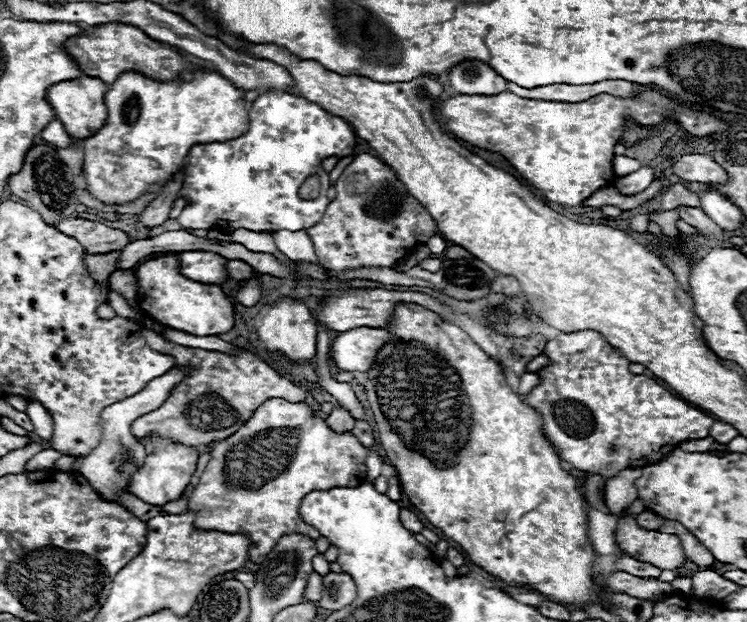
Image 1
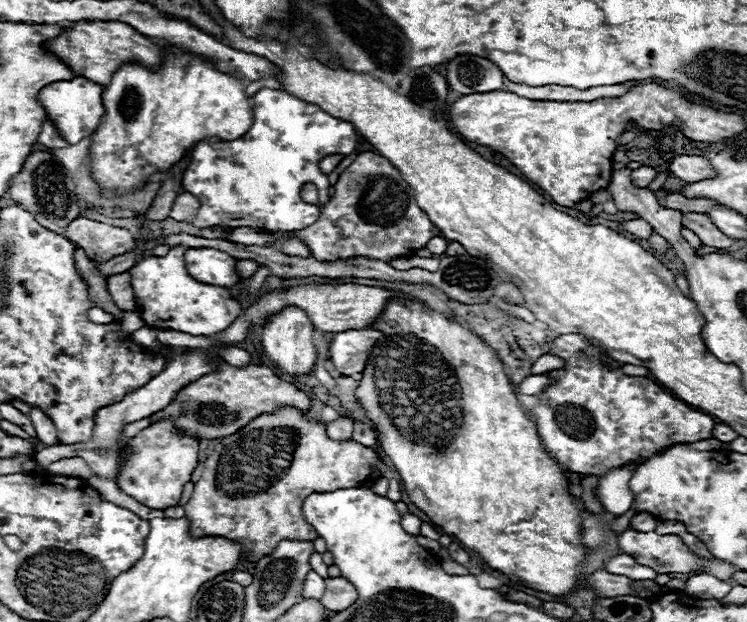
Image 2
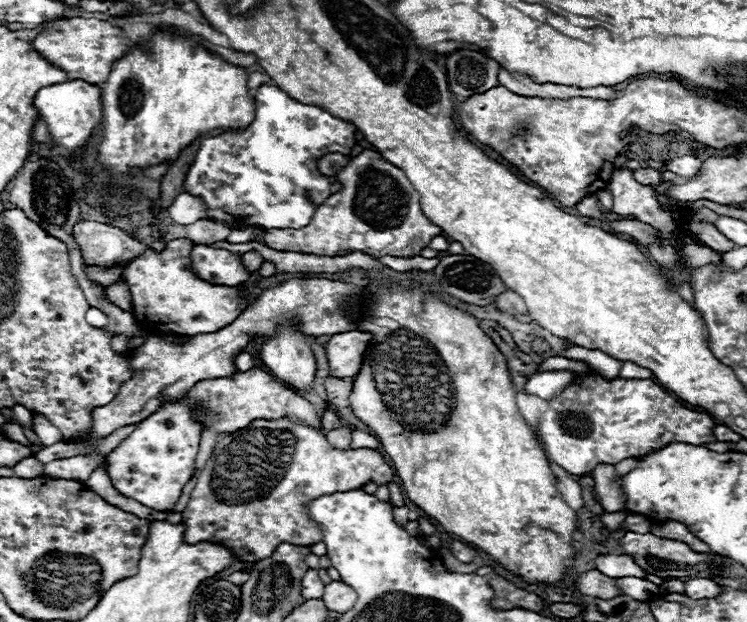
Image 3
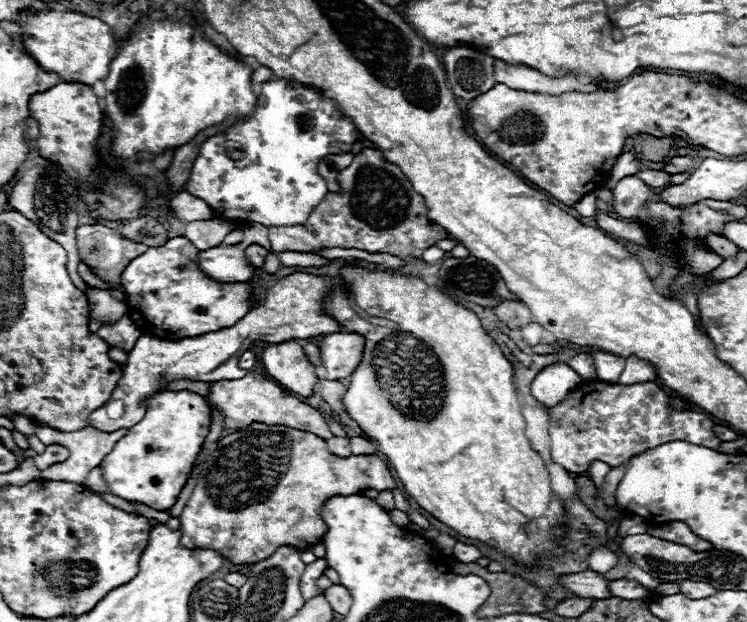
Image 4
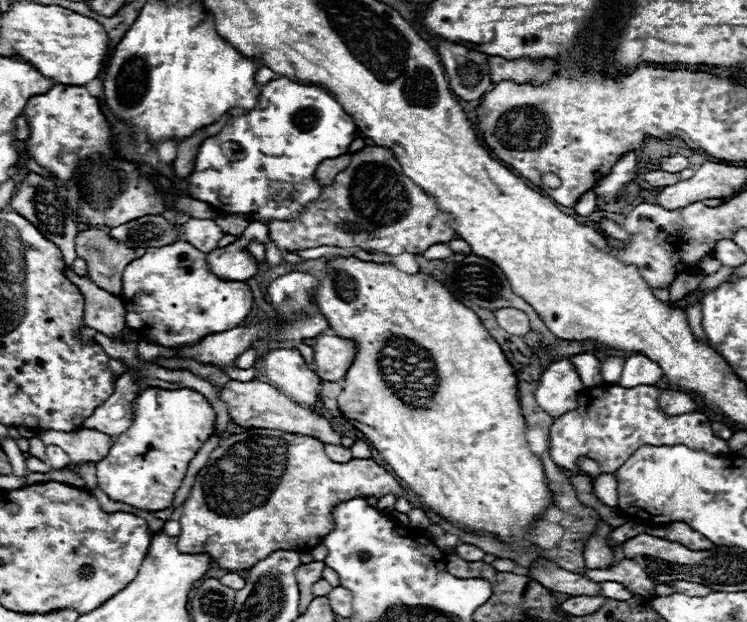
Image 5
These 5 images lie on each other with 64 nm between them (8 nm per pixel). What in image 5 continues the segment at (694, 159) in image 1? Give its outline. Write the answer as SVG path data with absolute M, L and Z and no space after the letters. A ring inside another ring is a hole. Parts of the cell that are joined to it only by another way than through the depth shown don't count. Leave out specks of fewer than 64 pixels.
M666 156L666 158L662 158L662 162L660 162L660 168L662 168L664 172L672 172L672 174L682 172L682 170L688 168L688 166L690 166L690 162L688 162L688 158L684 158L684 156Z

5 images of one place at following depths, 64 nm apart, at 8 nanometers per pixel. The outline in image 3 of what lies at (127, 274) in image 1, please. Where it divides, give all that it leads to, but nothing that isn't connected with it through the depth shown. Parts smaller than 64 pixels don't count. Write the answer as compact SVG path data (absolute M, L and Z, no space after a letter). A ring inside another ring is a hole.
M124 278L116 280L114 284L110 284L110 286L106 288L106 294L110 296L110 300L112 300L118 308L122 308L124 312L132 312L132 294L130 294L130 288L128 288L128 284L126 284Z

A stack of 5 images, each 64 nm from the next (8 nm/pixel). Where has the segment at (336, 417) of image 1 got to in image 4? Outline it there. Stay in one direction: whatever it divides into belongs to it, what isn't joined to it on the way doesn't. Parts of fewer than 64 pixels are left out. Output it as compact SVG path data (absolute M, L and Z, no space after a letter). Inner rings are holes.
M332 436L328 440L328 448L330 452L334 452L336 456L350 456L350 438L340 438L340 436Z

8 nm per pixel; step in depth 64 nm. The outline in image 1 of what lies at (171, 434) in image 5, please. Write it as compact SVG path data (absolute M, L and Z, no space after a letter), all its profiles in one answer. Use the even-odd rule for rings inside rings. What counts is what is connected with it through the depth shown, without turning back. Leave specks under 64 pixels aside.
M142 440L142 444L146 446L146 460L142 464L142 468L138 468L138 472L134 474L134 480L130 484L130 492L134 496L138 496L140 500L154 504L154 506L164 506L170 500L178 500L184 492L184 488L190 484L190 478L196 470L196 462L198 462L198 450L190 448L190 446L182 446L182 444L174 444L170 440Z

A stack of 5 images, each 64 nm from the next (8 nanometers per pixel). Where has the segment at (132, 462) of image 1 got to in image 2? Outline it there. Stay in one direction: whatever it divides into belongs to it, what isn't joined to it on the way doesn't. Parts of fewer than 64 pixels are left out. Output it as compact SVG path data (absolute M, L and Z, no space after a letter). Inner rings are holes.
M182 350L182 354L162 354L166 356L170 362L168 366L158 374L154 376L148 384L144 384L142 388L130 392L124 396L124 400L116 402L116 404L110 404L110 406L104 406L96 412L96 426L94 426L94 436L88 444L73 444L63 445L56 444L40 450L34 454L34 460L38 462L40 468L48 468L52 462L61 460L62 458L80 457L90 468L90 476L92 478L108 478L108 480L116 480L118 478L118 472L120 472L120 450L126 446L126 438L122 436L124 428L134 422L134 420L142 420L158 410L162 410L166 404L170 404L176 396L176 392L180 388L184 388L186 384L194 382L196 378L200 378L202 374L210 372L214 366L206 360L206 356L218 356L218 352L214 350Z

